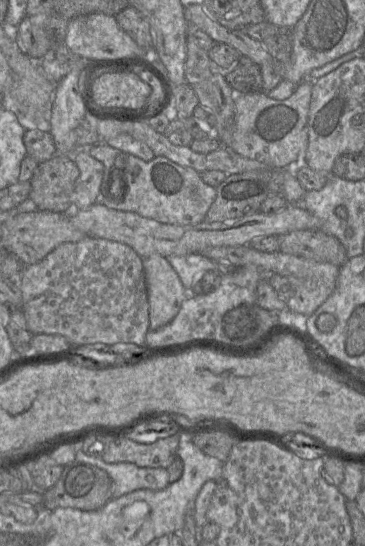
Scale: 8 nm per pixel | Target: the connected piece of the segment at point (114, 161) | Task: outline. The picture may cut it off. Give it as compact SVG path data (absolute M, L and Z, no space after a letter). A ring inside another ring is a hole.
M97 143L82 149L104 165L101 190L96 203L110 209L135 212L166 224L196 225L204 221L208 209L216 198L216 188L205 183L198 171L179 165L164 156L155 156L150 161L144 161L107 143ZM126 186L128 201L124 201L125 198L123 202L116 201L119 198L109 197L113 193L116 195L122 193Z

